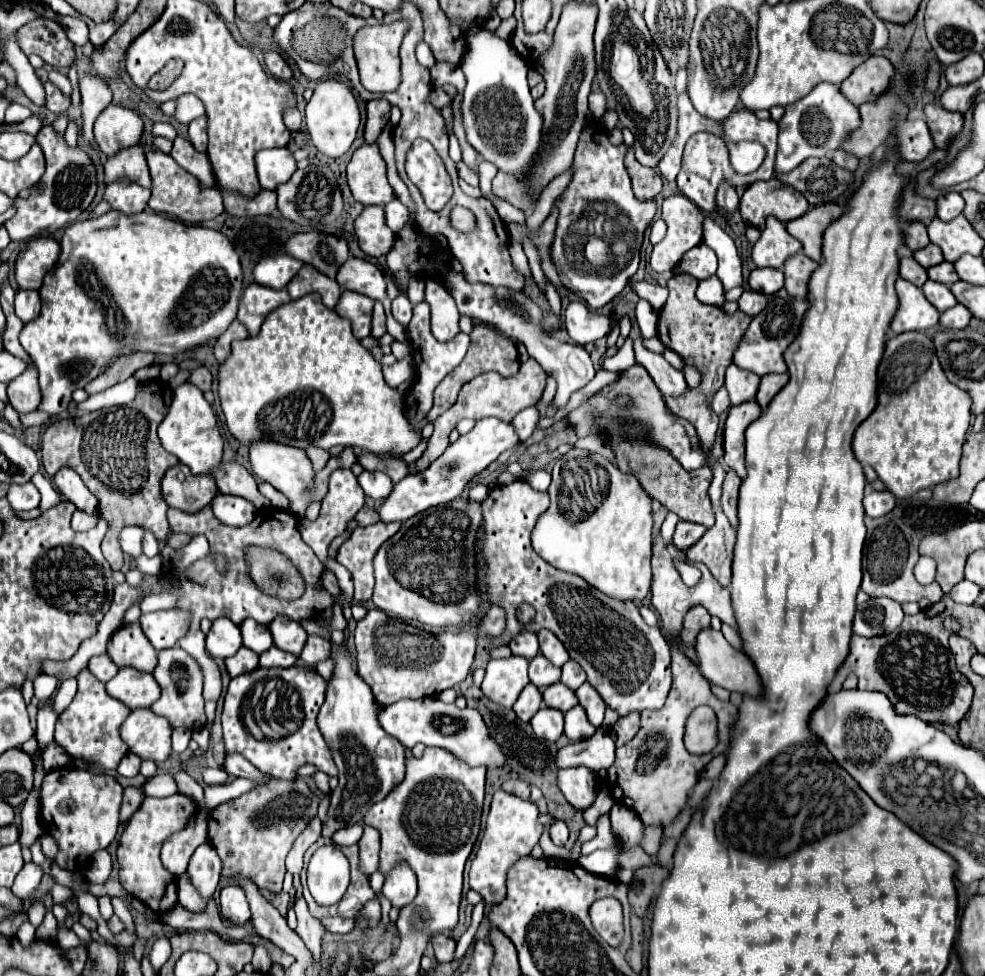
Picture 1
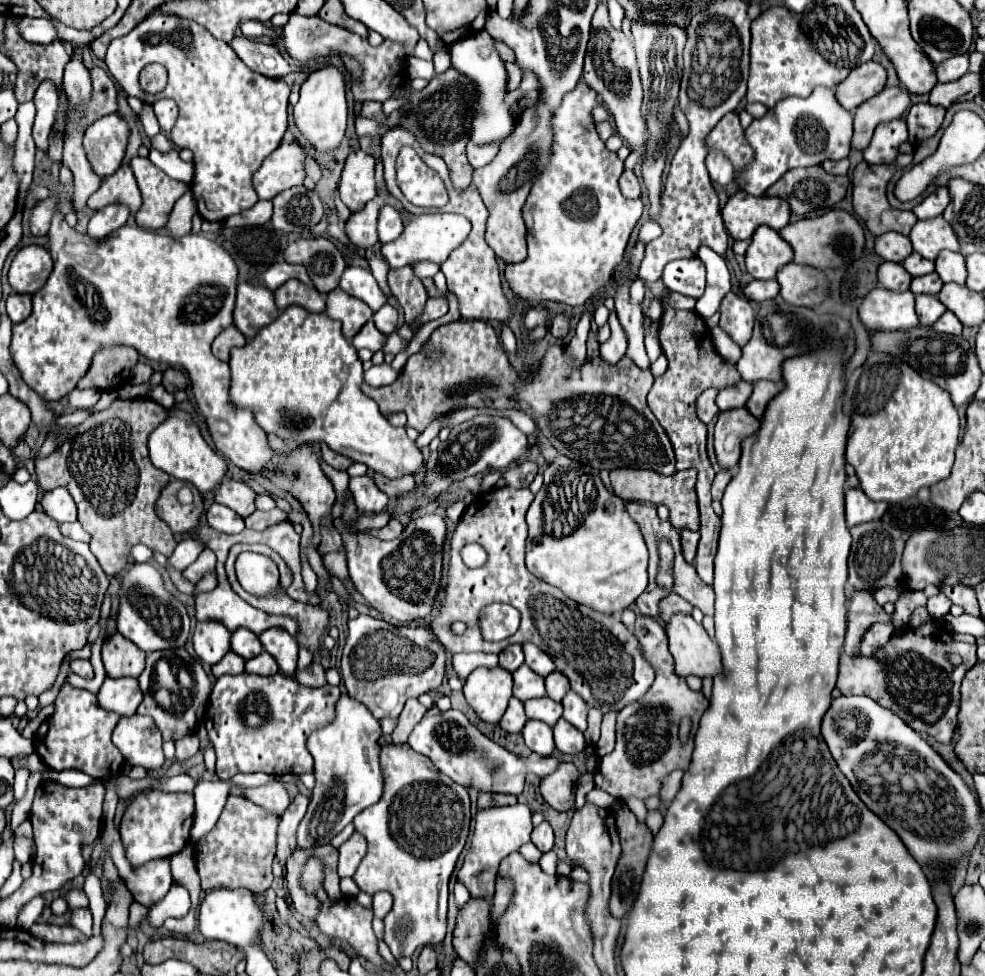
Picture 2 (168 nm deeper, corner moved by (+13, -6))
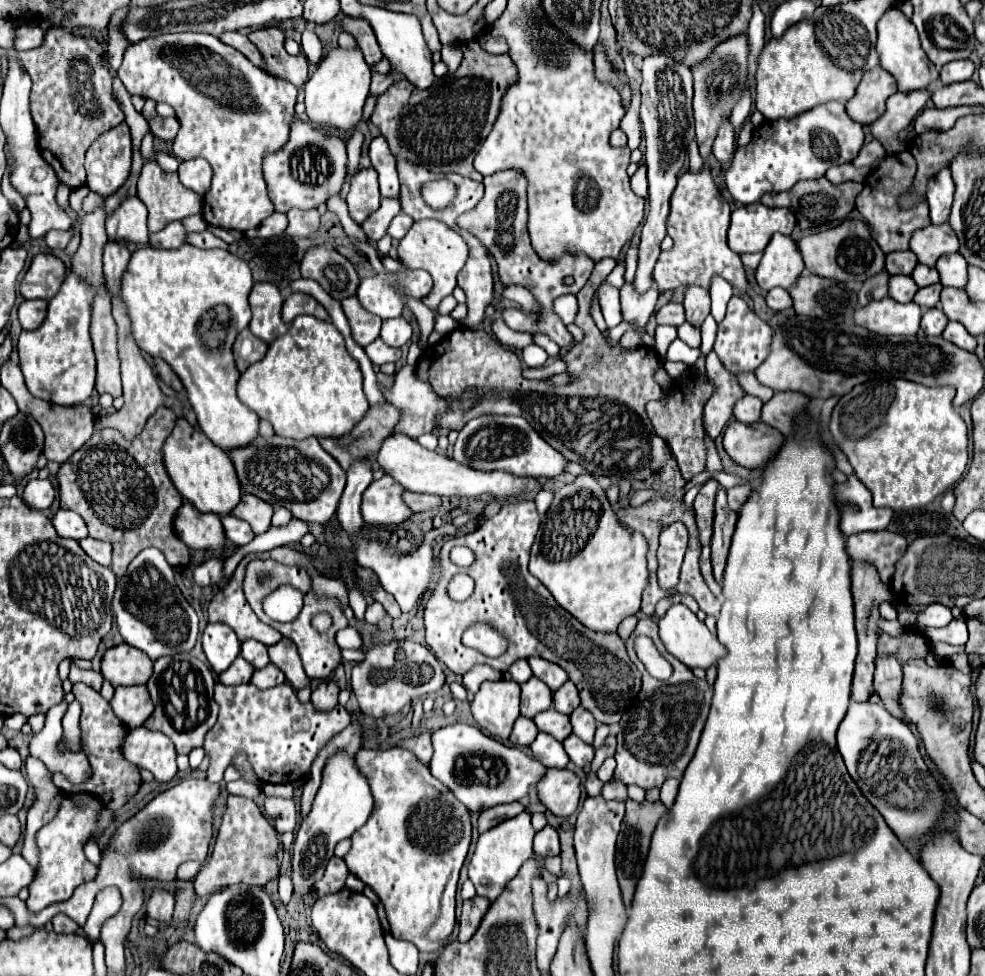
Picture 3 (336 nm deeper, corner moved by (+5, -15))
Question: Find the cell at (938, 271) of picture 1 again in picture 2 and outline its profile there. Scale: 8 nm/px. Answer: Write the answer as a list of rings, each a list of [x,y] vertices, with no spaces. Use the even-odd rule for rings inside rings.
[[[929,273],[925,277],[915,277],[911,281],[911,291],[917,295],[917,293],[927,293],[927,295],[937,295],[943,287],[943,281],[939,279],[937,273]]]

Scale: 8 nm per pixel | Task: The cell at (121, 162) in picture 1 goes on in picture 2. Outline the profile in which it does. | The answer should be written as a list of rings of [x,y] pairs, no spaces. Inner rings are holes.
[[[119,167],[119,171],[115,175],[105,177],[99,191],[93,193],[87,201],[91,211],[99,211],[99,209],[113,205],[113,203],[129,207],[131,215],[135,215],[139,211],[141,193],[139,193],[139,187],[135,183],[131,167]]]

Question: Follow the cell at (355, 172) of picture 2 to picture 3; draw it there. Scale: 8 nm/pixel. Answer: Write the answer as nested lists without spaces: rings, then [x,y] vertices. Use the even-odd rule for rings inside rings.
[[[363,168],[351,178],[347,204],[349,204],[351,218],[359,224],[379,208],[377,172],[373,172],[373,168]]]

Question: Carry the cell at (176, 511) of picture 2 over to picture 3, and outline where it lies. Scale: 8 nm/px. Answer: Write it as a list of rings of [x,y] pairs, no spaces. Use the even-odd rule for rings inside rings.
[[[183,502],[175,516],[177,536],[193,550],[217,550],[225,544],[225,534],[217,514],[203,514],[191,502]]]

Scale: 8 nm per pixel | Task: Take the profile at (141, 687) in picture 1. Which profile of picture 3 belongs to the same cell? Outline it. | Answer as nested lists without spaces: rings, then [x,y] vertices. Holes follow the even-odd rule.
[[[119,686],[111,698],[111,708],[127,728],[137,728],[153,712],[153,702],[145,686]]]

